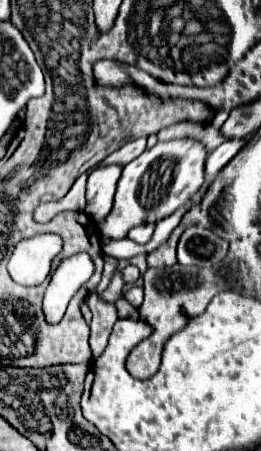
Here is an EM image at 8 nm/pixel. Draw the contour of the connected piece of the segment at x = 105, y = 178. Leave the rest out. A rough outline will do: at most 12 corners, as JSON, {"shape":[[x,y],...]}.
{"shape":[[121,166],[89,174],[85,214],[101,224],[113,206]]}

